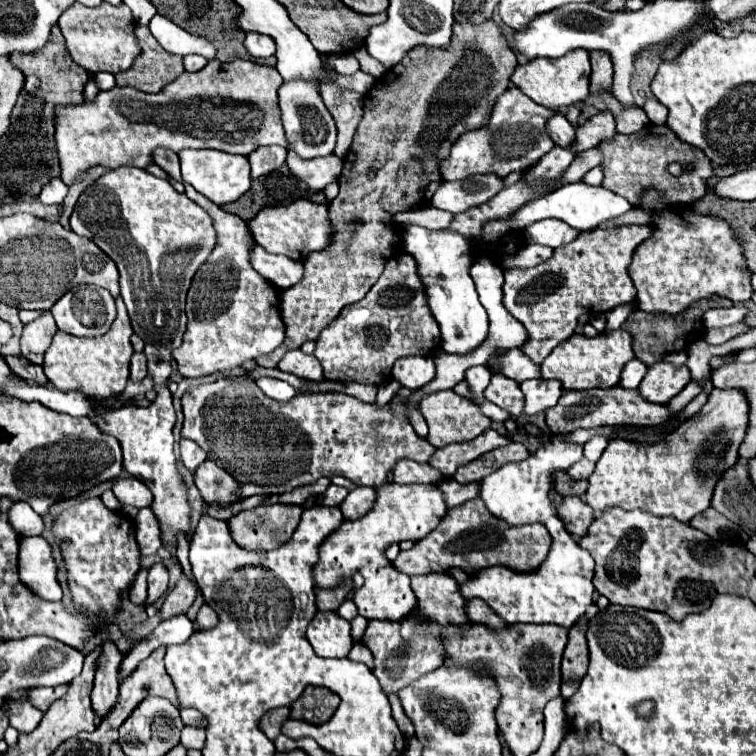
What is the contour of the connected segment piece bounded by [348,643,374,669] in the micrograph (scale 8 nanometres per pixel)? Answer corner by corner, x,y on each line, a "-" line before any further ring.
354,643
354,647
352,647
352,651
348,653
348,657
350,657
352,661
360,661
360,663
368,665
370,669
374,667
374,665
372,665
372,653
370,653
362,643

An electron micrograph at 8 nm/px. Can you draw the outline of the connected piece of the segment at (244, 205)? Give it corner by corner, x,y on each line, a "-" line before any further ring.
282,165
280,169
254,179
248,195
242,195
236,203
228,203
222,209
250,221
256,213
260,213
260,209
280,207
296,199
312,199
314,203
320,203
324,201
324,193
312,193
298,177
290,173
286,165

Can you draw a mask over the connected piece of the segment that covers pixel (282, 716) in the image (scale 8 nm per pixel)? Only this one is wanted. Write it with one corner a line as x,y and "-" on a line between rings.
278,707
278,709
272,709
268,711
262,721
260,721
260,729
274,741
278,735
280,735
280,727
282,723
288,719
290,715
290,709
288,707

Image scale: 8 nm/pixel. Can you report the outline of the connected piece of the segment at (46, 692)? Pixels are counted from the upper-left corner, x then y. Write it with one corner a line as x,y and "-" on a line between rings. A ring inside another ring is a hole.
60,685
60,687
38,687
38,689
30,691
28,701
36,709
40,709
42,713
46,713
48,707
50,707
50,703
56,701
56,699
60,699
64,693
66,693
66,685

